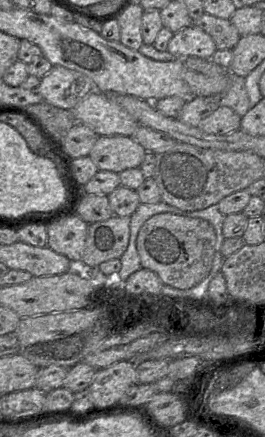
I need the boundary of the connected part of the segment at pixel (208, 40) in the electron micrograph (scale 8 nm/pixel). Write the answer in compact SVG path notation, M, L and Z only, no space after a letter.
M193 24L175 33L168 44L168 52L176 58L211 59L216 51L213 38Z

